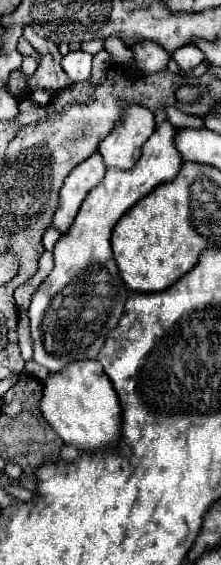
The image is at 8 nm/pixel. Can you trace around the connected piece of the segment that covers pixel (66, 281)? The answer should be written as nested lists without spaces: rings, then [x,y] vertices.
[[[168,119],[162,121],[144,143],[142,157],[128,171],[106,169],[104,179],[84,199],[70,231],[54,247],[54,269],[34,293],[30,303],[30,329],[34,341],[34,361],[50,373],[60,371],[72,361],[96,359],[106,335],[118,325],[128,289],[118,275],[110,249],[110,235],[118,219],[144,195],[174,179],[182,167],[182,155],[176,151],[174,137],[180,129]]]

